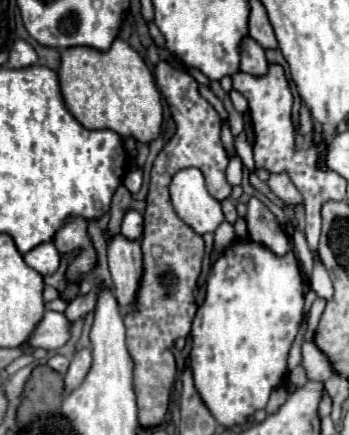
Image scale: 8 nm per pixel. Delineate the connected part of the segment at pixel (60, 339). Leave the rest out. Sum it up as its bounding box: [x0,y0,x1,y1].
[21,311,71,351]

